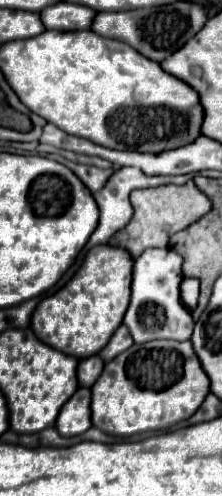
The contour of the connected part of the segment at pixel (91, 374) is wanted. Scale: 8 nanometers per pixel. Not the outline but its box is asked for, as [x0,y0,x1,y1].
[77,354,105,386]

